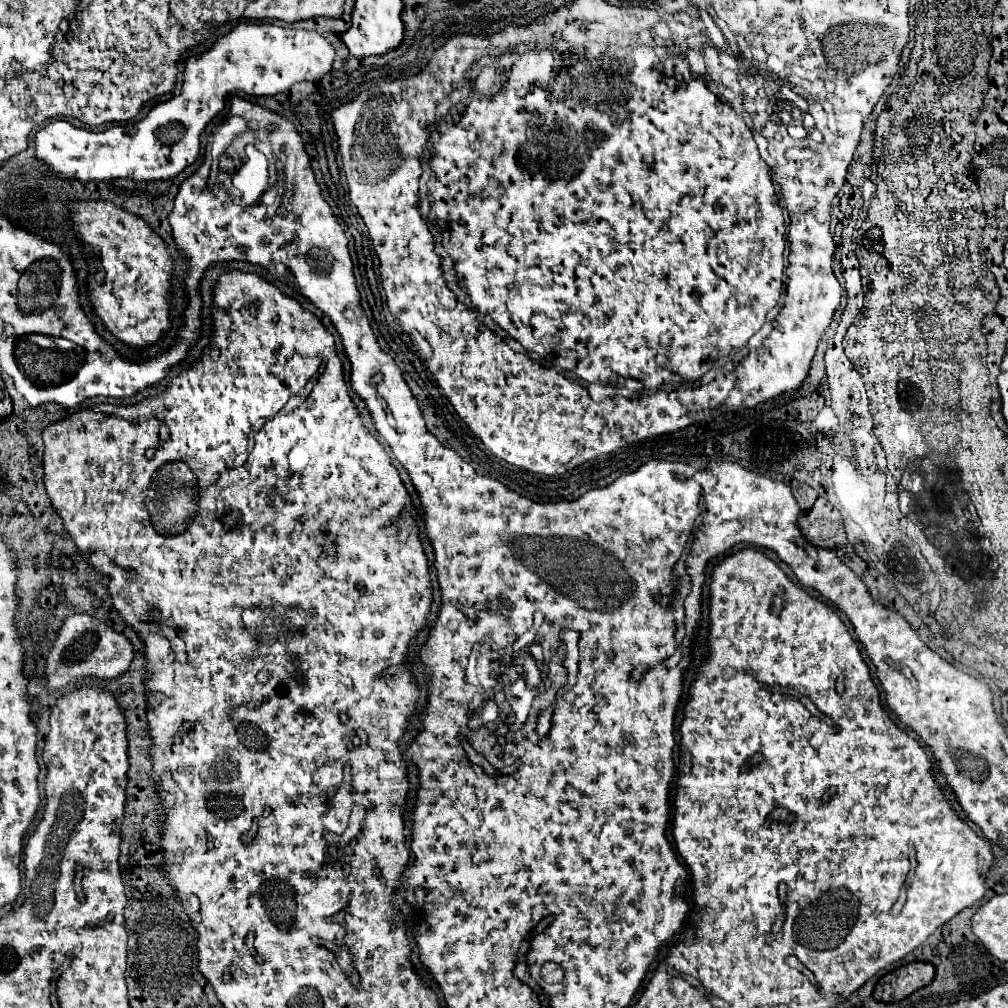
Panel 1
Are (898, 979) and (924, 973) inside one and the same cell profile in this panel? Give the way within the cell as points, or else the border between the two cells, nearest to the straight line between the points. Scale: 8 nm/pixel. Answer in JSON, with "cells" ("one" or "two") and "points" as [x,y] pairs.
{"cells":"one","points":[[900,981]]}

